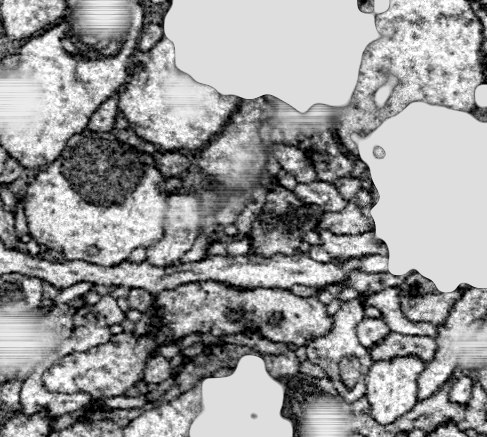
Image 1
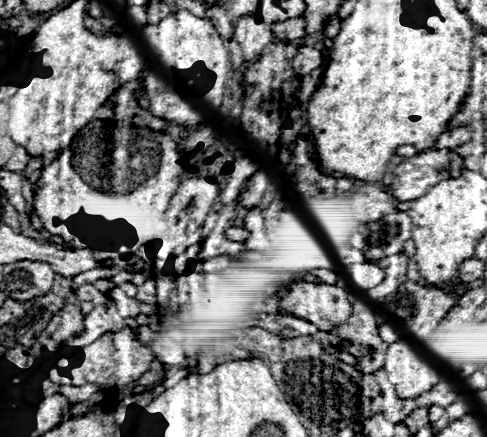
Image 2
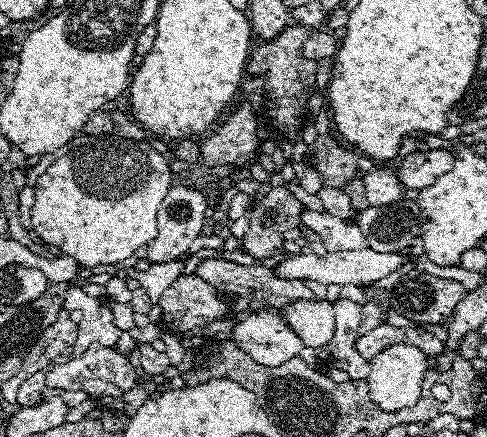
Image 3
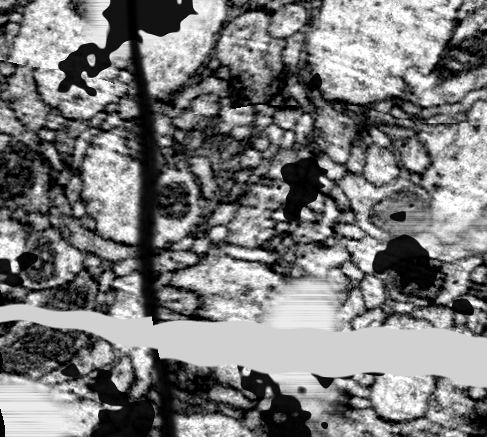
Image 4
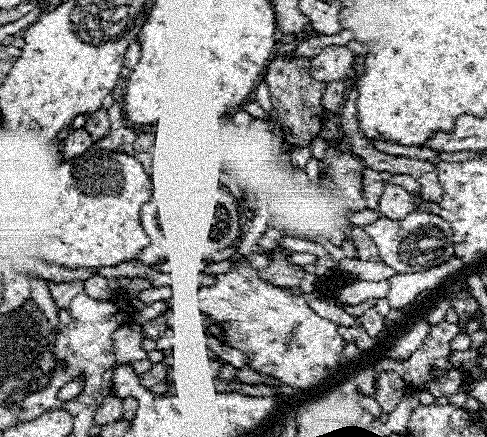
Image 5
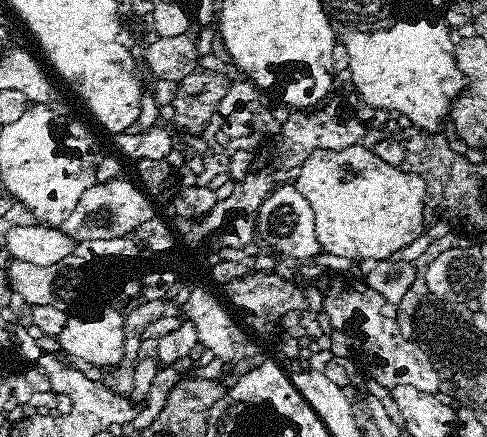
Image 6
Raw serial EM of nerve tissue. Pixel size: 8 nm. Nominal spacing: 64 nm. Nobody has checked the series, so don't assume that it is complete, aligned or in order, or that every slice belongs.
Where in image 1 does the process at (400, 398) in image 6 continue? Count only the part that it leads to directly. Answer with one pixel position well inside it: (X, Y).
(22, 433)

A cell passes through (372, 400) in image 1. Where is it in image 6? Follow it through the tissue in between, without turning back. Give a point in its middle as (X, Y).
(94, 335)

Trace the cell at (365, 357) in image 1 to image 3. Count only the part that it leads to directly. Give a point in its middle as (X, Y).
(340, 354)

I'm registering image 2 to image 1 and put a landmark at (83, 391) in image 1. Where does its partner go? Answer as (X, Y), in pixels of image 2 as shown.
(92, 382)

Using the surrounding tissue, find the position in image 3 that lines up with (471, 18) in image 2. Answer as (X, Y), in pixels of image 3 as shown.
(479, 10)

